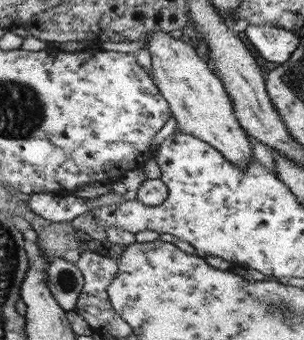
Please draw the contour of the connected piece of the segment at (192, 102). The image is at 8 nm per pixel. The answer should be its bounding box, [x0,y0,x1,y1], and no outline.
[146,33,253,168]

